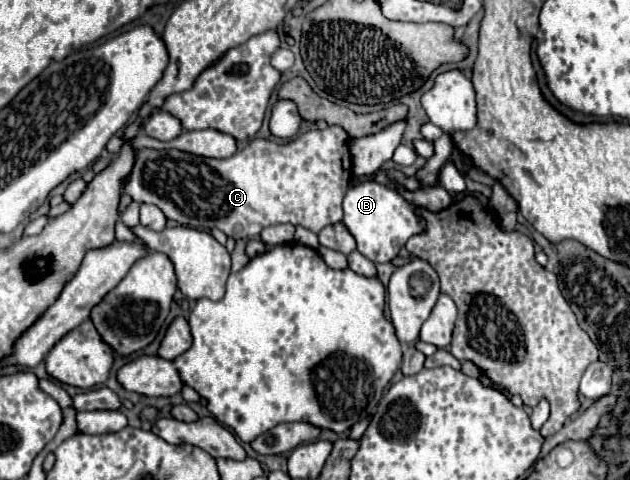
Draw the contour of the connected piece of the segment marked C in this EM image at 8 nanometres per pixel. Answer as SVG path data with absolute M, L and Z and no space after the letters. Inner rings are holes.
M331 125L325 129L307 131L289 143L251 139L241 151L227 159L197 157L177 149L141 149L137 151L135 167L123 189L133 197L133 201L157 205L169 221L177 221L179 225L201 231L217 227L235 241L249 241L253 237L259 237L265 227L277 223L291 223L295 227L299 225L313 233L319 233L325 225L339 223L343 219L341 203L351 179L351 153L347 143L347 131L343 127Z

